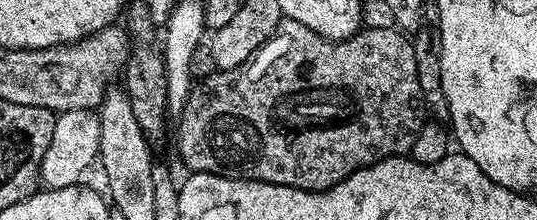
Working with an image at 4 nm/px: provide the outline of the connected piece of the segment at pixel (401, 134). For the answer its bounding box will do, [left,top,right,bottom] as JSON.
[177,18,427,191]

